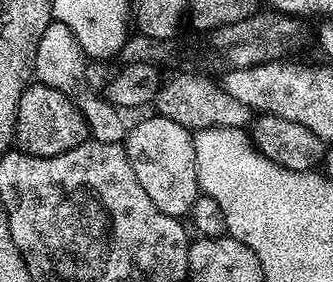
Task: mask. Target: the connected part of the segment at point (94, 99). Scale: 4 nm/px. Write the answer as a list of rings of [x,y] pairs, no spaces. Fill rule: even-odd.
[[[53,19],[44,34],[41,35],[40,44],[37,47],[33,75],[36,80],[46,88],[58,92],[59,97],[65,98],[71,105],[78,107],[80,115],[86,119],[86,128],[89,139],[105,144],[122,144],[128,131],[128,123],[118,113],[119,109],[106,99],[105,95],[96,93],[90,89],[90,76],[86,73],[88,57],[86,52],[76,42],[76,34],[63,22]]]

